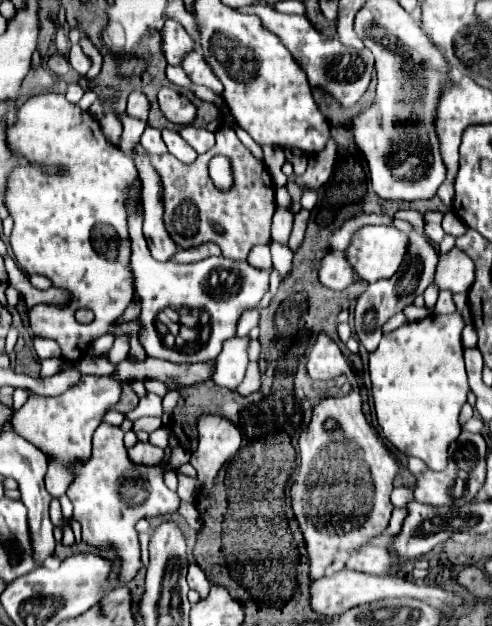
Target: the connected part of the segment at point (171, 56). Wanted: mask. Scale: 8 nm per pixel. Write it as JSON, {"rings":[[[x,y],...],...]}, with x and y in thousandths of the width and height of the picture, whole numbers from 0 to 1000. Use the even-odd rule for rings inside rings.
{"rings":[[[337,32],[329,45],[329,83],[346,105],[370,105],[370,89],[394,80],[394,67],[382,51],[358,32]]]}

